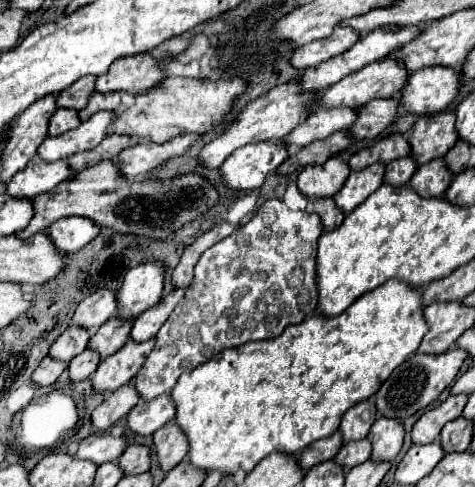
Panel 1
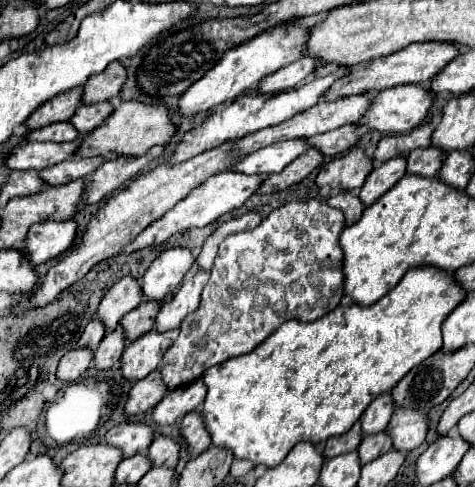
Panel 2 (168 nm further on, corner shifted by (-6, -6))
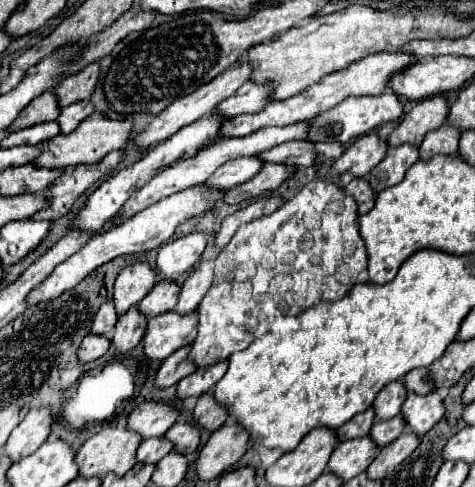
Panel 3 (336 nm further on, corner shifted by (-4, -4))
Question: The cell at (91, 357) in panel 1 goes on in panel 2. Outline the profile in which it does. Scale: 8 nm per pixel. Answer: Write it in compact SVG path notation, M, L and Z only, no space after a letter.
M117 327L111 333L105 333L101 345L95 351L93 367L97 371L105 371L105 369L115 367L119 363L119 355L123 353L123 349L125 349L125 339L123 339L123 329L121 327Z

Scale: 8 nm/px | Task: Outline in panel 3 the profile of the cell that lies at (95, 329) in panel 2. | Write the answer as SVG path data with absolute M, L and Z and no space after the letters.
M105 301L105 303L99 307L97 315L95 315L91 333L101 333L101 335L105 335L105 337L111 337L111 335L113 335L113 329L115 329L115 323L117 323L115 303L113 303L113 301Z

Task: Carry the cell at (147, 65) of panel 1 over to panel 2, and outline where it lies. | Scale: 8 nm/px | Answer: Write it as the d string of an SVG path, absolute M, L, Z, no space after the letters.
M111 63L103 75L95 75L95 79L87 81L83 101L85 103L99 103L119 97L123 85L127 81L127 69L121 63Z

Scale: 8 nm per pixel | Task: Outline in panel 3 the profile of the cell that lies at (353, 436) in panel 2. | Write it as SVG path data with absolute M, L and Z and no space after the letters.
M371 407L369 411L363 411L363 413L355 415L351 421L347 421L343 427L339 427L337 435L339 435L341 441L353 439L353 437L365 437L373 423L375 423L375 409Z

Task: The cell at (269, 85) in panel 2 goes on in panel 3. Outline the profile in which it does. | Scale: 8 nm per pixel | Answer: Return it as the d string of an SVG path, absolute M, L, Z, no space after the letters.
M247 81L229 99L221 101L213 113L221 119L233 119L243 113L257 113L257 109L263 109L269 101L269 85L255 85Z

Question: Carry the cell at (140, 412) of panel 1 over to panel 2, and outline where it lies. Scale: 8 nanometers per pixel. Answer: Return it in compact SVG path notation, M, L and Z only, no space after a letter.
M199 379L185 385L185 387L179 387L175 391L165 393L165 397L155 405L155 409L151 413L153 423L157 423L157 425L177 423L187 413L201 407L205 393L207 391L203 391L203 383L199 383Z

